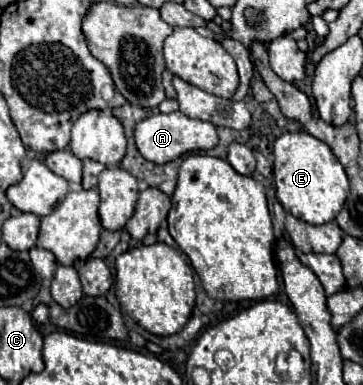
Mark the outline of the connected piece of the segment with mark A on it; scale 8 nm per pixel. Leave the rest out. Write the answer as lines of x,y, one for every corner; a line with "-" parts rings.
159,112
159,114
153,114
145,120
141,120
135,126
137,150
141,152
141,156
145,156
145,160
153,160
155,164
167,164
167,162
171,162
187,152
211,150
217,146
217,142
219,142
217,128
211,122
189,118
183,112
171,112
171,114

